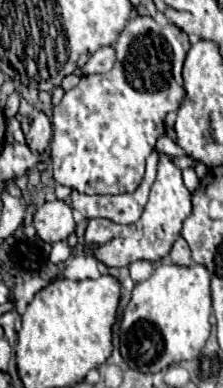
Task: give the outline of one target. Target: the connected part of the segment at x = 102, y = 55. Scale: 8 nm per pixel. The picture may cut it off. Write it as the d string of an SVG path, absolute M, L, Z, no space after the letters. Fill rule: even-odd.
M103 47L91 59L81 67L83 75L95 75L95 73L107 73L113 67L115 61L115 49L113 47Z

